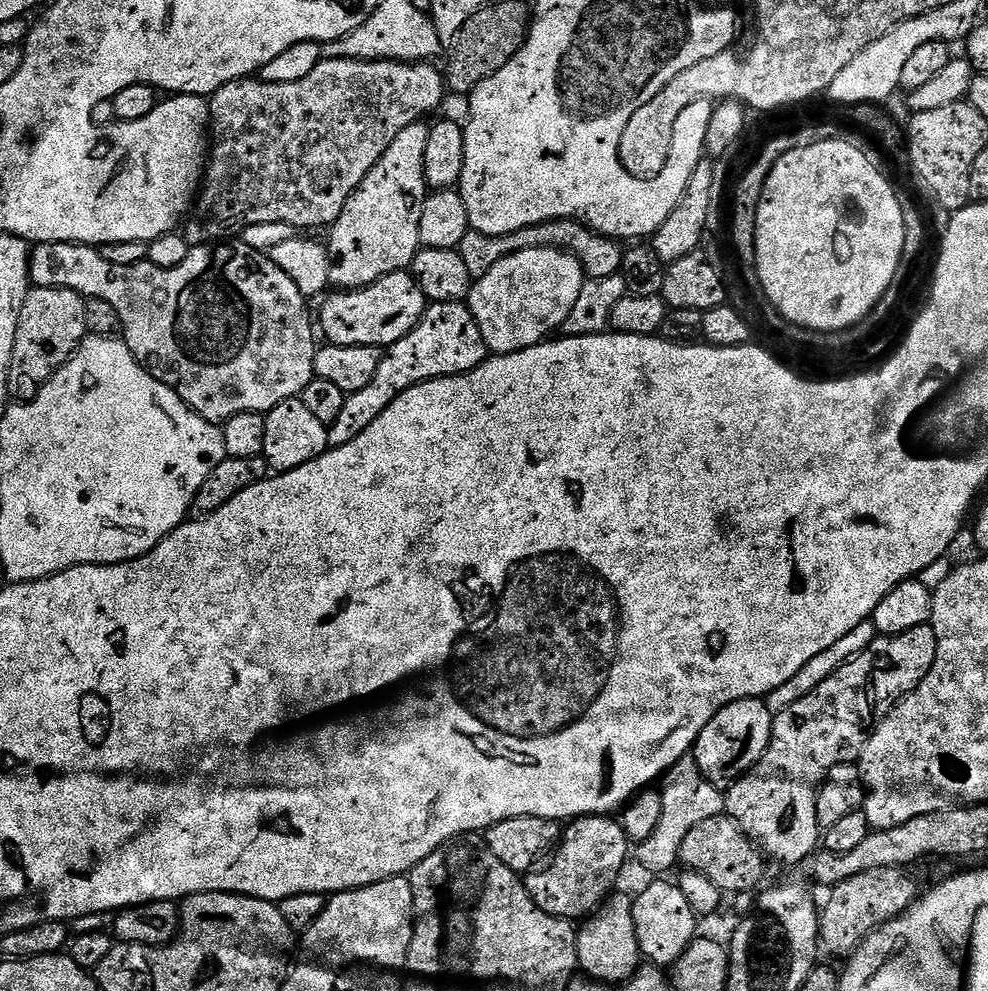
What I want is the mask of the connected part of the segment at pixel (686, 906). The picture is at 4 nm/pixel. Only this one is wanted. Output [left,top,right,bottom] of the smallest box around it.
[632,878,698,970]

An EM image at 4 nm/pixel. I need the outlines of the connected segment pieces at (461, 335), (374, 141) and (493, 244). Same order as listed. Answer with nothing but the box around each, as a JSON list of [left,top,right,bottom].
[[328,303,489,448],[182,58,446,246],[458,220,625,281]]

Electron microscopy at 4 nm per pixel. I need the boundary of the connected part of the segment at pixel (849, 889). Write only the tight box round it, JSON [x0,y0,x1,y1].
[819,868,906,958]

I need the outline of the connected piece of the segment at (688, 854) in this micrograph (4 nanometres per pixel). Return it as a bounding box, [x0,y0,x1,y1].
[680,814,764,894]

